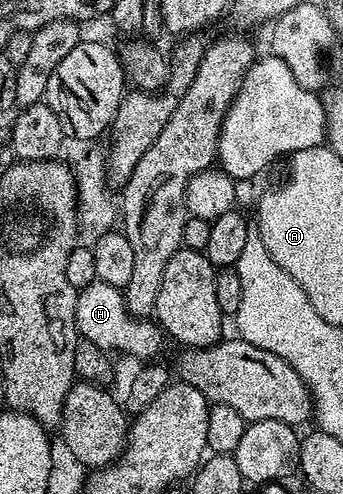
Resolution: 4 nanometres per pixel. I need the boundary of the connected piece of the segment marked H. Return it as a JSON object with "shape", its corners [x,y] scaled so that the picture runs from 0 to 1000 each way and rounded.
{"shape":[[[289,565],[271,567],[257,579],[227,589],[219,636],[227,678],[315,713],[353,713],[423,733],[455,727],[475,692],[481,694],[478,674],[443,646],[405,646],[379,636],[364,617],[356,585],[312,579],[312,571]]]}

